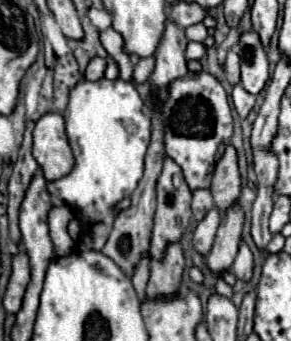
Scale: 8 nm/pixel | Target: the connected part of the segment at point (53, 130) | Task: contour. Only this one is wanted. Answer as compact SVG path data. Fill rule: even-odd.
M45 113L33 131L33 157L47 181L61 179L73 167L73 153L65 135L65 121L59 113Z

